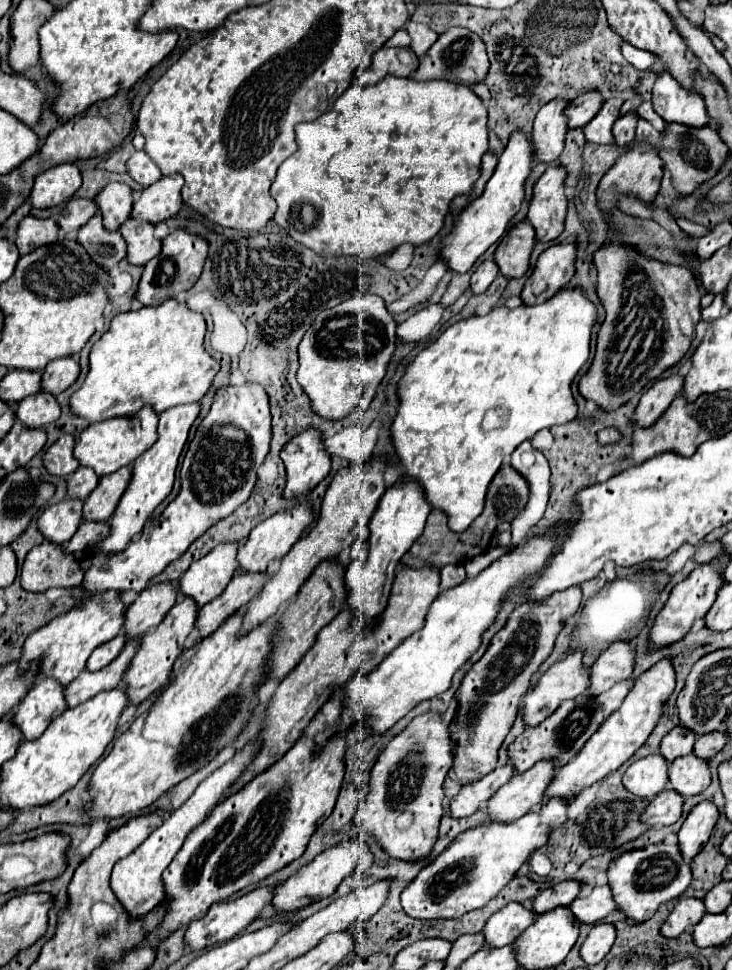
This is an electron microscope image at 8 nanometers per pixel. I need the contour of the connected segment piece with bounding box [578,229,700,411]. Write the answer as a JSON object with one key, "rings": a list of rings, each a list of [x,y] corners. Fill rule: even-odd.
{"rings":[[[610,229],[610,241],[606,241],[594,255],[594,265],[598,269],[598,297],[606,307],[606,319],[598,331],[598,345],[594,353],[594,361],[588,373],[580,379],[580,393],[586,399],[594,399],[602,409],[616,409],[636,397],[644,387],[648,387],[654,379],[658,379],[664,369],[676,365],[682,355],[690,349],[694,335],[684,335],[680,329],[680,319],[690,315],[692,321],[700,317],[700,293],[698,283],[694,281],[694,273],[688,267],[660,263],[634,245],[622,243],[616,229]]]}

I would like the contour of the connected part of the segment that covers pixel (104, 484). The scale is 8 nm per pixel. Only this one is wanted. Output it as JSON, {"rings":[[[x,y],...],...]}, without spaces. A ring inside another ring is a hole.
{"rings":[[[132,465],[122,467],[118,475],[106,475],[106,479],[100,479],[98,487],[84,501],[84,519],[108,521],[114,515],[130,479],[132,479]]]}

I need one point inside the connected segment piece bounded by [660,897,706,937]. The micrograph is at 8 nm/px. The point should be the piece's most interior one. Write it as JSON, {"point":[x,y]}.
{"point":[688,912]}

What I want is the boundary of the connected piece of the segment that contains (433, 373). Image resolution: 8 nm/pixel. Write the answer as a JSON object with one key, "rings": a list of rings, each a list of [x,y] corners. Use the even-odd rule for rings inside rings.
{"rings":[[[572,287],[572,289],[560,289],[556,295],[552,295],[546,303],[540,305],[518,305],[514,309],[508,309],[504,305],[494,307],[490,313],[486,315],[470,315],[458,323],[454,323],[452,327],[448,327],[432,345],[428,345],[424,351],[418,353],[418,357],[408,365],[406,375],[400,379],[398,383],[398,395],[400,395],[400,407],[398,407],[398,415],[392,423],[392,439],[396,445],[396,453],[402,461],[402,475],[406,475],[408,479],[416,479],[422,483],[424,493],[428,503],[434,509],[442,509],[448,515],[448,527],[456,533],[464,531],[484,509],[484,497],[486,497],[486,489],[492,481],[492,477],[496,475],[496,471],[500,469],[502,461],[506,457],[512,455],[512,451],[526,439],[532,439],[540,429],[550,429],[554,425],[564,425],[568,421],[572,421],[578,413],[578,403],[572,395],[572,381],[578,375],[578,371],[584,367],[584,363],[590,357],[590,337],[592,337],[592,327],[598,323],[598,309],[596,305],[586,297],[586,291],[582,287]],[[488,409],[496,409],[504,415],[504,423],[492,431],[482,429],[482,419],[486,415]]]}

